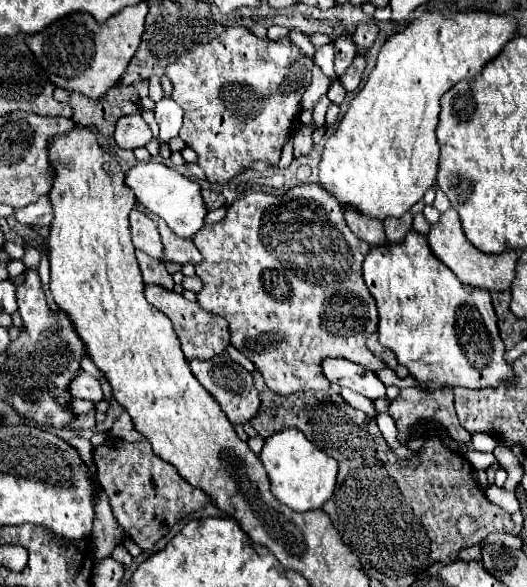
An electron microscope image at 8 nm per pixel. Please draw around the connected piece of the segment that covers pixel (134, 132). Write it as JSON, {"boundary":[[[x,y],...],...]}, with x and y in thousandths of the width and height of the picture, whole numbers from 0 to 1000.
{"boundary":[[[266,189],[230,199],[220,211],[216,239],[224,252],[254,256],[254,252],[275,250],[288,235],[288,225]]]}

